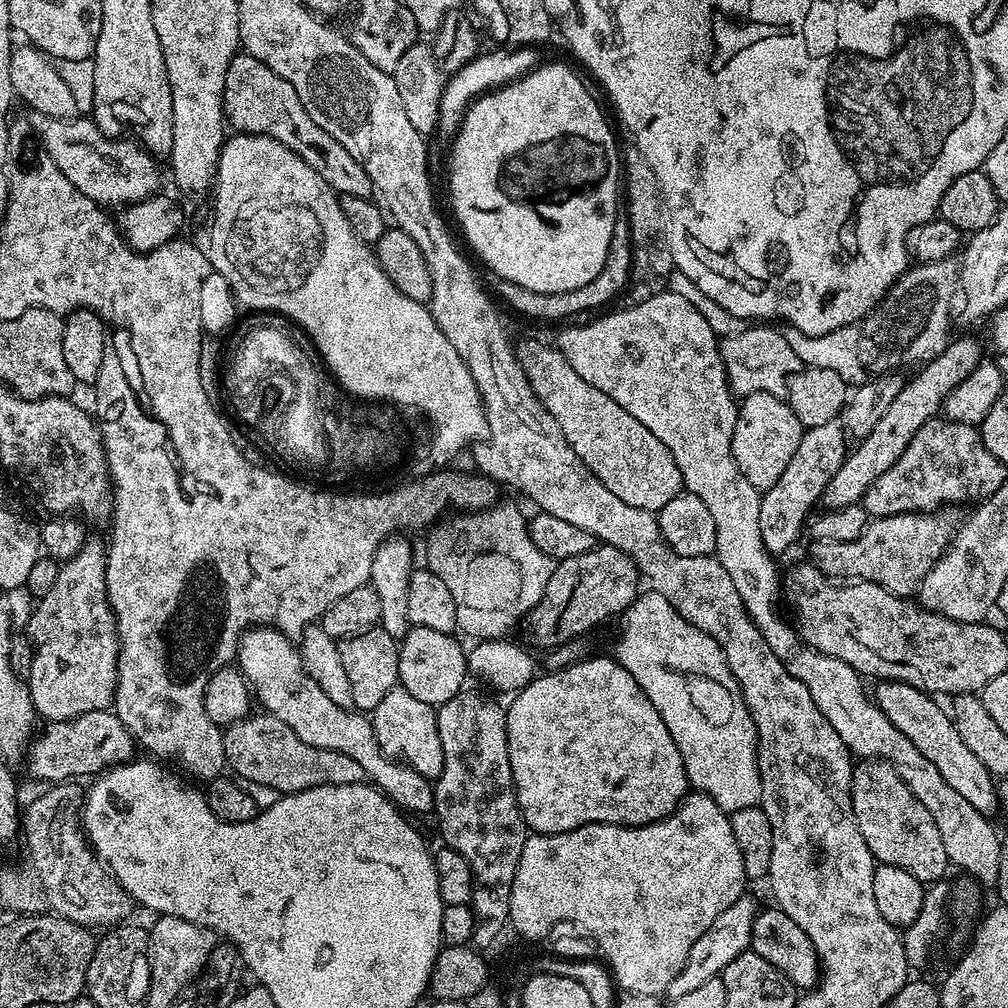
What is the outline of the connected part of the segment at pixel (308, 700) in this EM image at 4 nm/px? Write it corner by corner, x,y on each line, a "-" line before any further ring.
257,626
249,628
240,638
238,649
238,667
244,679
248,682
248,687
257,705
261,704
263,711
267,715
278,718
302,738
310,746
322,746
322,750
338,750
338,754
347,754
362,766
365,777
379,791
383,792
397,808
405,810
407,813
428,812
434,808
434,784
428,777
418,774
408,764
403,763
393,757
385,756
384,751
378,746
378,738
374,738
371,719
367,715
356,710
349,710
330,702
322,690
318,690
318,682
310,678
310,674
304,669
304,663
300,657
300,649
287,636
283,636
276,628
267,626

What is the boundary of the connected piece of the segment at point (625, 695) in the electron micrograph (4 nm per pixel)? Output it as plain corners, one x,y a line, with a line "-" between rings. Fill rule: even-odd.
596,656
593,660
581,658
576,663
569,664
567,668
560,668
557,672
537,675
525,688
515,693
511,700
512,705
507,705
506,708
508,717
506,738
508,739
512,784
516,788
516,800
520,804
524,823
533,833
553,836
559,832
569,832
580,828
583,824
622,824
625,826
655,824
657,820
671,816
685,799
690,785
684,769
684,759
680,756
678,746
674,738
670,738
670,730
666,730
666,722
662,722
662,714
654,710
654,702
646,698
638,682
634,682
634,678
615,658
608,657
608,660
604,656

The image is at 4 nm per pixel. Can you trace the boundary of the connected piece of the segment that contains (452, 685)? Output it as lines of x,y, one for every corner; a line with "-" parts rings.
409,627
404,639
399,641
398,674
399,687
404,688
414,698
433,706
445,704
465,687
464,676
468,672
466,648
456,641
455,635
438,630

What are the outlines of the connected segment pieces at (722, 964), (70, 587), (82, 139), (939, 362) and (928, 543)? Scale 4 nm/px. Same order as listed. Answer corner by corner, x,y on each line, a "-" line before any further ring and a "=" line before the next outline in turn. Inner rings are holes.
748,894
740,896
733,904
726,906
726,910
722,910
722,914
718,914
718,918
710,922
702,938
698,938
698,942
690,946
690,954
682,970
668,987
666,996
669,1001
675,1002
678,998
682,998
682,994
694,990
699,983
708,982
710,978
720,976
724,968
730,966
734,958
738,958
738,954
749,951
752,942
752,923
758,911
758,905
751,900
750,896
=
88,538
80,552
59,565
60,573
44,597
32,609
26,629
35,652
32,668
26,673
28,692
36,707
37,717
45,721
73,720
87,712
108,710
113,707
116,695
116,658
120,655
120,641
116,635
116,615
108,601
106,588
106,544
102,539
=
32,112
30,118
31,131
40,135
39,147
54,158
58,170
62,170
66,178
70,178
70,182
74,182
74,186
78,186
78,190
82,190
82,194
94,203
129,206
140,204
161,191
157,157
135,139
132,141
102,134
91,118
59,120
40,112
=
960,336
949,339
947,346
944,347
942,354
934,360
929,360
923,365
924,368
912,381
905,383
900,393
894,402
890,403
889,409
886,410
881,418
881,421
874,426
868,437
859,441
855,445
854,452
849,451
844,458
844,465
837,470
830,478
830,482
826,482
826,490
822,497
823,507
827,511
834,509
842,509
851,504
860,504
868,487
886,472
898,460
902,454
902,450
906,448
910,442
912,435
916,433
926,421
933,419
943,409
944,398
954,390
954,386
958,386
961,382
973,372
978,365
982,363
982,356
980,356
980,344
972,336
=
948,510
907,512
897,516
873,519
858,538
850,542
819,541
815,546
814,563
819,572
844,582
869,580
895,596
911,597
920,580
938,562
938,558
952,542
954,526

